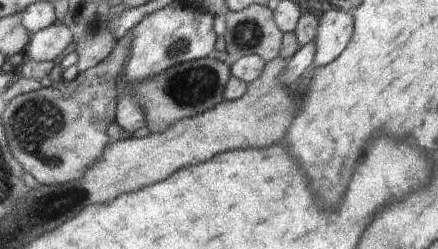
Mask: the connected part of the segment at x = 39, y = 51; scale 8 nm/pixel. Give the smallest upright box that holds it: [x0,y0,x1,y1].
[25,21,72,62]

